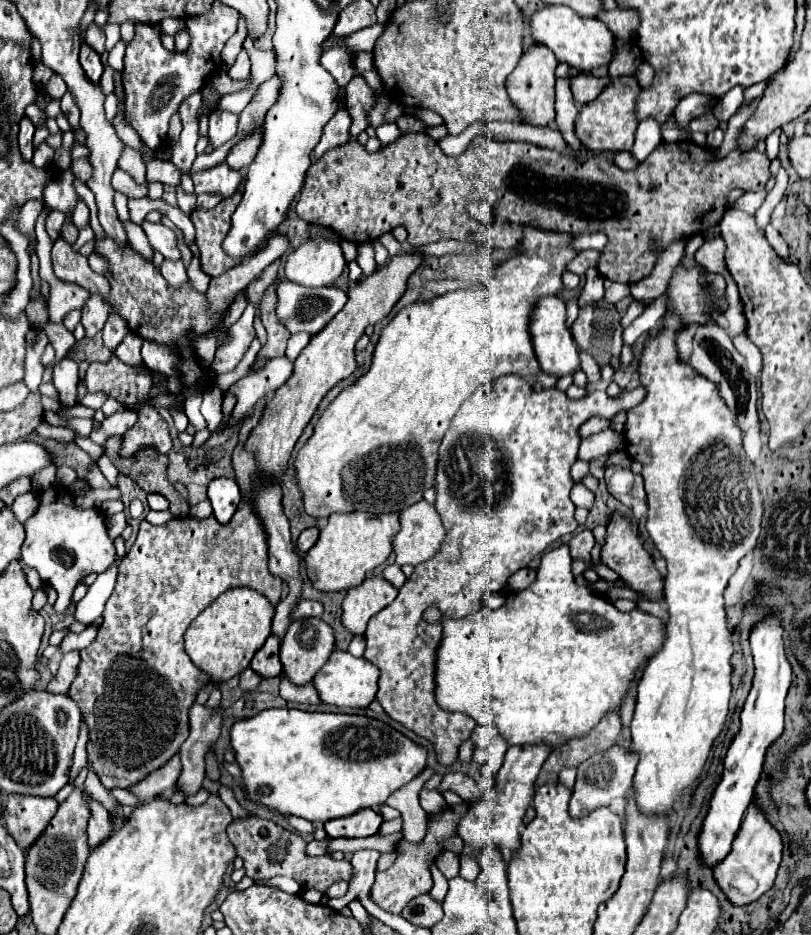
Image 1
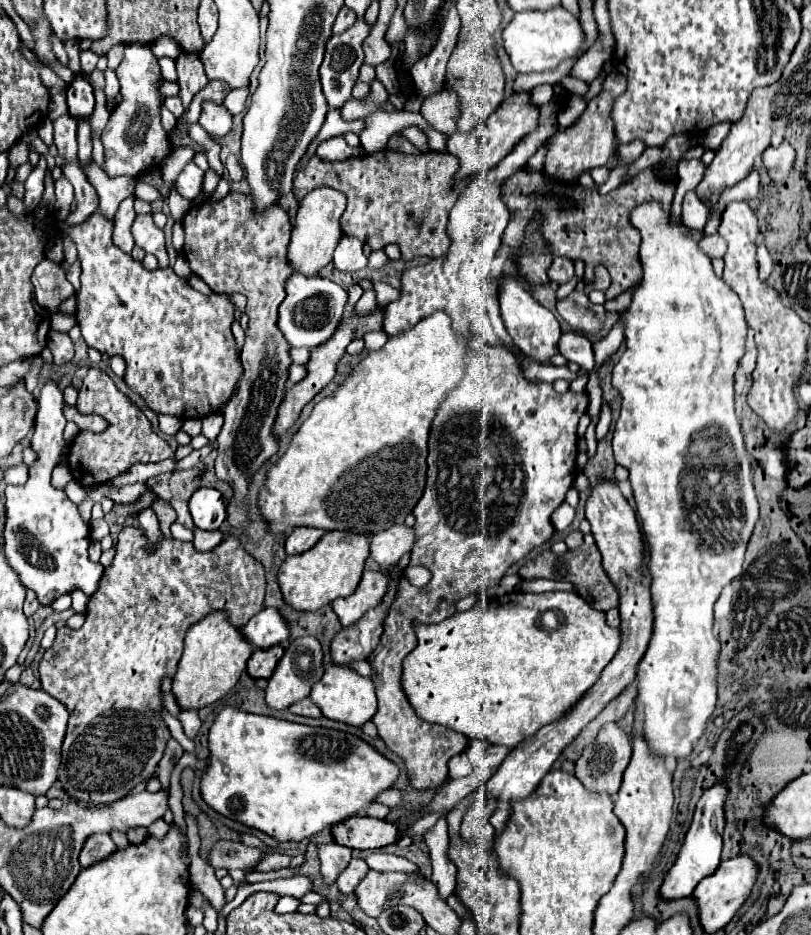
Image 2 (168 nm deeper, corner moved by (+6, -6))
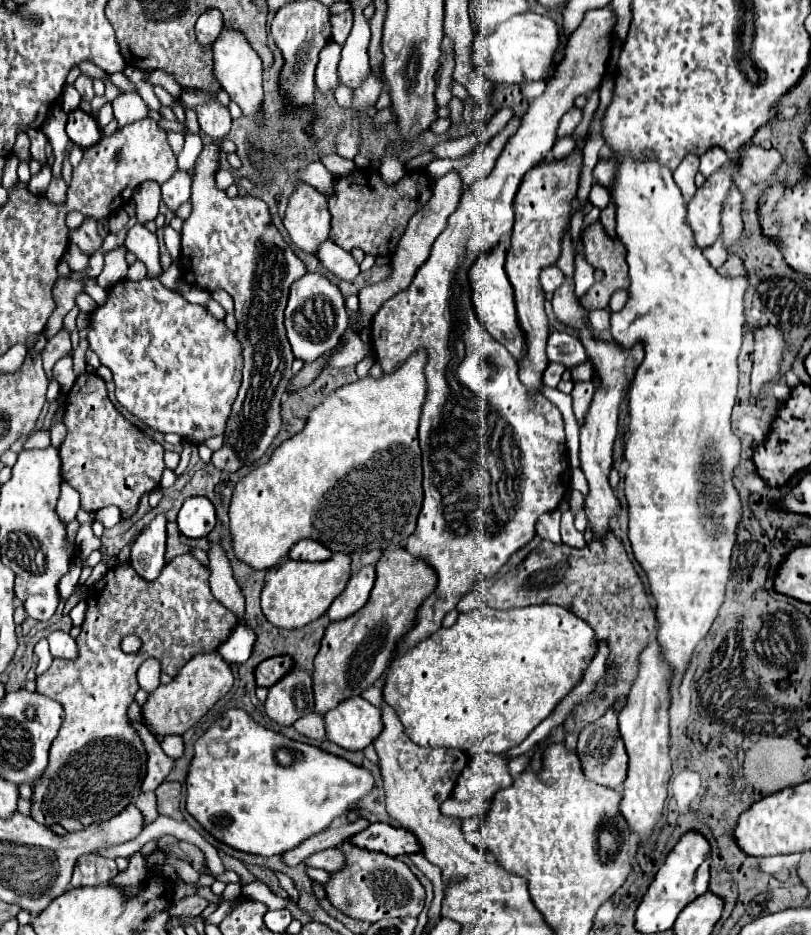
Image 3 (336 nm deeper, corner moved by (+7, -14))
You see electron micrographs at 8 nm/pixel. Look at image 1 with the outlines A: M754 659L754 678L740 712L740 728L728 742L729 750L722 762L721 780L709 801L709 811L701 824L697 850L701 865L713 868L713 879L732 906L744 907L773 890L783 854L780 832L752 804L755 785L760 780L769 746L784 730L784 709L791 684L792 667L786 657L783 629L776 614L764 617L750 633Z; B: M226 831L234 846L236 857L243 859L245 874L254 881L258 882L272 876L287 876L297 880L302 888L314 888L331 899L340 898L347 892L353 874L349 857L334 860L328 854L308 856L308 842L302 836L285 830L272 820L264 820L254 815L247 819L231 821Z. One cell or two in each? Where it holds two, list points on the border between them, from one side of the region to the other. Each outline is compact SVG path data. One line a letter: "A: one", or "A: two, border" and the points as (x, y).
A: two, border (751, 802), (743, 814), (740, 827), (732, 839), (729, 851), (720, 862), (712, 867)
B: two, border (347, 883), (340, 878), (337, 879), (323, 892)

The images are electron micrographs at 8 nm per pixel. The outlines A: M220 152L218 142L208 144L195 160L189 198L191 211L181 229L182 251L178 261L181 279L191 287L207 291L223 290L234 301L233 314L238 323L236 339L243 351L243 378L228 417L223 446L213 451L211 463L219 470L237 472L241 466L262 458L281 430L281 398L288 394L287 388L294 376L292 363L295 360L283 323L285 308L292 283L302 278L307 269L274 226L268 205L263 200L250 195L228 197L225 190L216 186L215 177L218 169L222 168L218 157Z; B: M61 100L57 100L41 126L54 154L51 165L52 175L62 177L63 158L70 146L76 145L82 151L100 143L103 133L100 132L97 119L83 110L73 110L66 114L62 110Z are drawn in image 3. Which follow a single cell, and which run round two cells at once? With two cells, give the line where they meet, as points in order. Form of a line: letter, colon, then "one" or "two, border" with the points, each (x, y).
A: one
B: two, border (67, 114), (64, 128), (71, 145)

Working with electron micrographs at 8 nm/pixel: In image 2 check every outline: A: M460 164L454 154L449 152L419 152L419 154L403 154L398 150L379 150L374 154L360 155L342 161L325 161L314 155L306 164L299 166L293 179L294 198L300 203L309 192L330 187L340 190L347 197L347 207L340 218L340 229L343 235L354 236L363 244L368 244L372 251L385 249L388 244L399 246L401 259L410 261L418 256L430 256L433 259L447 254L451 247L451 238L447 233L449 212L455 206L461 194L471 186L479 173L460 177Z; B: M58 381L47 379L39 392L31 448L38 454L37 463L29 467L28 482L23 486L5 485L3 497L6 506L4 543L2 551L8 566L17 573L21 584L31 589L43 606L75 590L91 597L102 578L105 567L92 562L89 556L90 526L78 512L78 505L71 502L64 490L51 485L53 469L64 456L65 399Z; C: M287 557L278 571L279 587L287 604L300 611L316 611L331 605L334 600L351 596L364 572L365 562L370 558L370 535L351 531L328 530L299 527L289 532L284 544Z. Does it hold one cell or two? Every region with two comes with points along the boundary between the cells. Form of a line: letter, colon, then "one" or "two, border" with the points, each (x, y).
A: one
B: one
C: two, border (326, 531), (313, 546), (301, 553), (287, 555)

